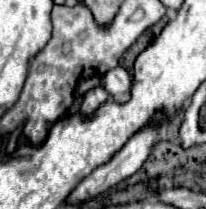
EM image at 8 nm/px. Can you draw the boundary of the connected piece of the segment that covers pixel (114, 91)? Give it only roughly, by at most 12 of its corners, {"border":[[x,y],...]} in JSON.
{"border":[[123,67],[107,71],[101,85],[115,101],[127,101],[131,75]]}

